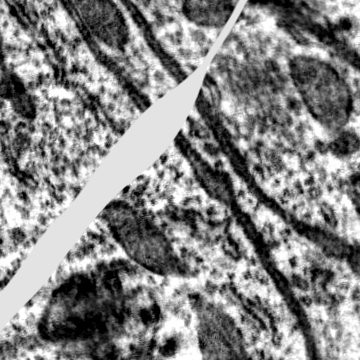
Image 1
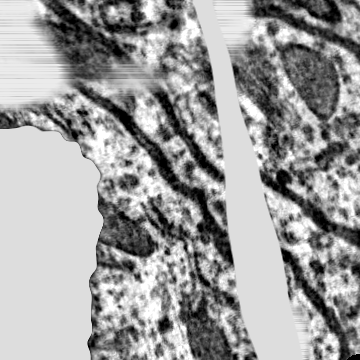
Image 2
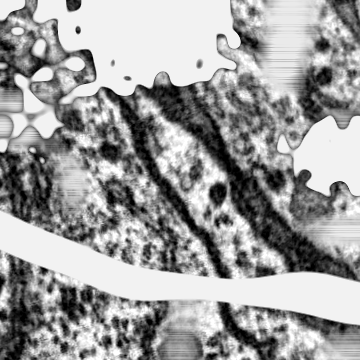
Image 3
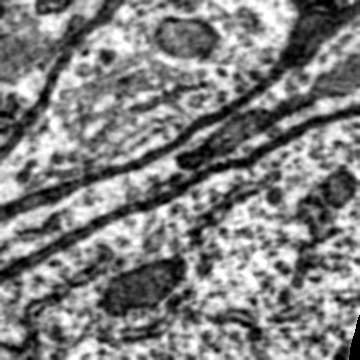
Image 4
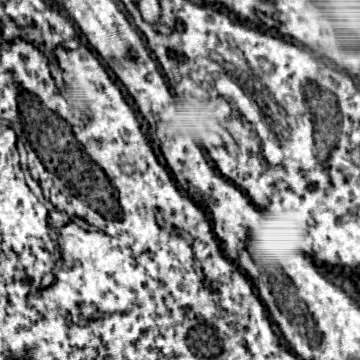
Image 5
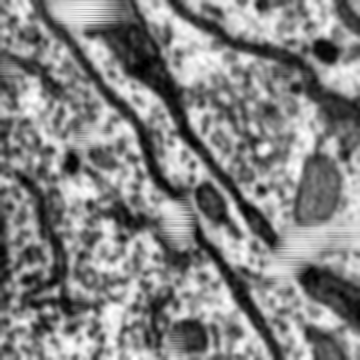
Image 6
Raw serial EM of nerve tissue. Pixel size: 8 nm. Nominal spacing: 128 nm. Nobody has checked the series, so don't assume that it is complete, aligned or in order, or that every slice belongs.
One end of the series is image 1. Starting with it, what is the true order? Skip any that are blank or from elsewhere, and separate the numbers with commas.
1, 2, 5, 4, 6, 3

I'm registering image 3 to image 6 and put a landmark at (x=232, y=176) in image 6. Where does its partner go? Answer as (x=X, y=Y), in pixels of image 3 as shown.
(x=235, y=152)

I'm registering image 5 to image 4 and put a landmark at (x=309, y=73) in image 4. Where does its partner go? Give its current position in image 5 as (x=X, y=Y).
(x=305, y=291)

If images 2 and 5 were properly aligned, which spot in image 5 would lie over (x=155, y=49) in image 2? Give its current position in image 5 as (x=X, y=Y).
(x=184, y=47)

